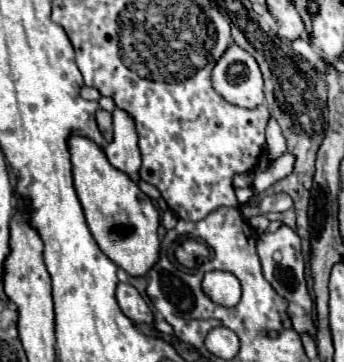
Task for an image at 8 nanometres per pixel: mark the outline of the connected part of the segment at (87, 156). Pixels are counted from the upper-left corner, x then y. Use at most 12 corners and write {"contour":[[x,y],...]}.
{"contour":[[85,137],[73,183],[99,249],[131,277],[157,263],[151,199]]}

